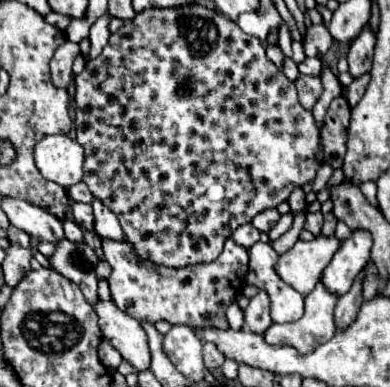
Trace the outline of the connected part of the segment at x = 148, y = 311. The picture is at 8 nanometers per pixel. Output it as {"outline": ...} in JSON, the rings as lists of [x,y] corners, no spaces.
{"outline":[[[104,238],[102,252],[108,264],[112,266],[108,282],[114,304],[132,318],[148,322],[166,320],[170,324],[186,324],[192,328],[200,326],[228,328],[226,308],[230,306],[238,292],[234,280],[242,280],[244,274],[248,272],[248,250],[232,242],[232,238],[226,240],[224,252],[214,262],[192,264],[180,270],[150,264],[146,258],[136,258],[132,246],[128,246],[128,242],[124,240],[112,242]]]}

